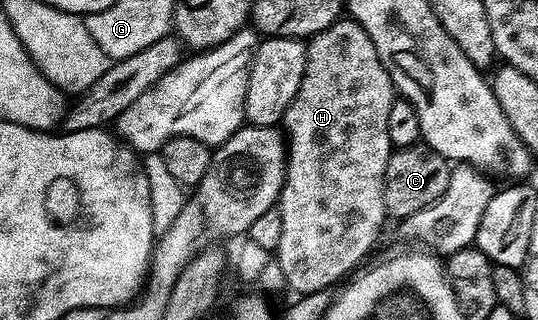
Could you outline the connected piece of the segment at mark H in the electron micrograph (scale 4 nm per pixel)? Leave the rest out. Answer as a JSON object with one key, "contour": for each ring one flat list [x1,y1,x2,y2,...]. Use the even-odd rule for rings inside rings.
{"contour":[[339,19,332,26,326,27,320,34,314,34,307,42,307,47,306,71,302,75,302,83,298,83,298,95,294,95,290,107,286,107,286,115,282,122,288,147,288,166,284,172,284,186,278,202,278,208,282,215,282,239,278,239,278,247,274,250,275,264,280,267,287,288,289,290,292,288,296,295,323,293,331,290,330,287,335,281,341,280,340,282,343,282,357,268,355,265,375,247,376,240,380,237,380,228,383,227,384,221,386,222,384,172,388,170,388,160,394,151,388,130,390,107,394,100,394,86,388,74,388,68,382,63,370,35,366,35,366,31,362,31,362,27,357,21]]}

